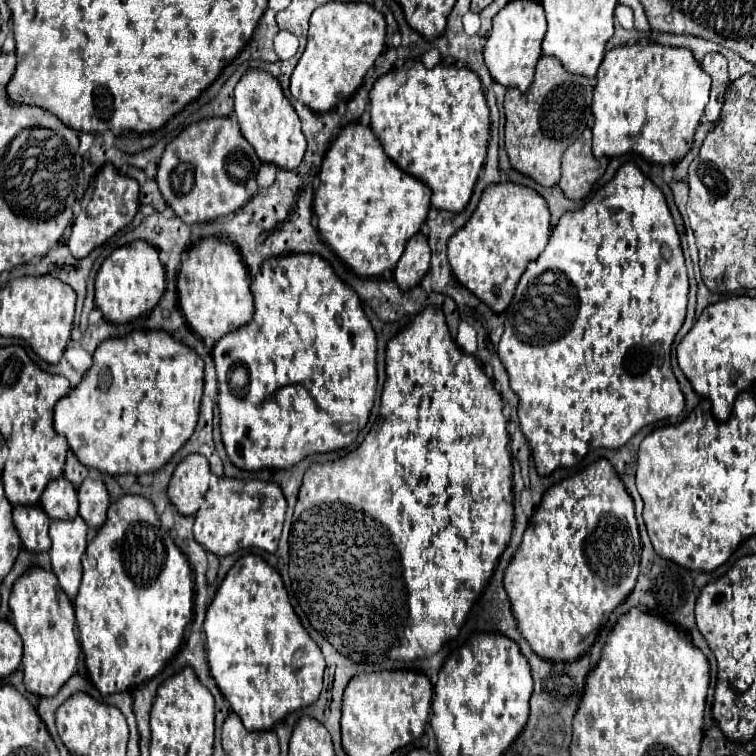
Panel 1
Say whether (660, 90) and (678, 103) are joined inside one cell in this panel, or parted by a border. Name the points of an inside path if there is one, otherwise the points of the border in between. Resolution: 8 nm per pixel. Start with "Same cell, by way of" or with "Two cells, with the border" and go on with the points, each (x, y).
Same cell, by way of (675, 89)

